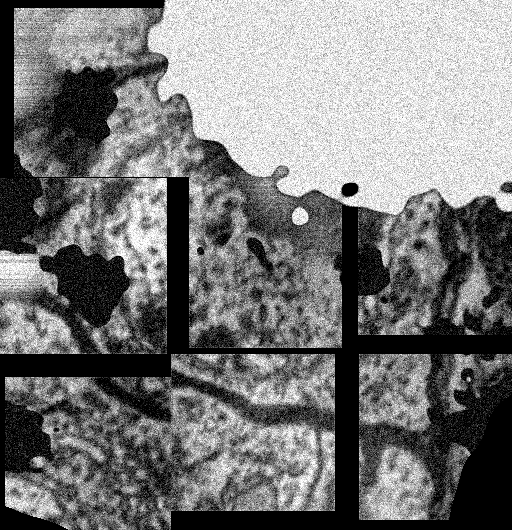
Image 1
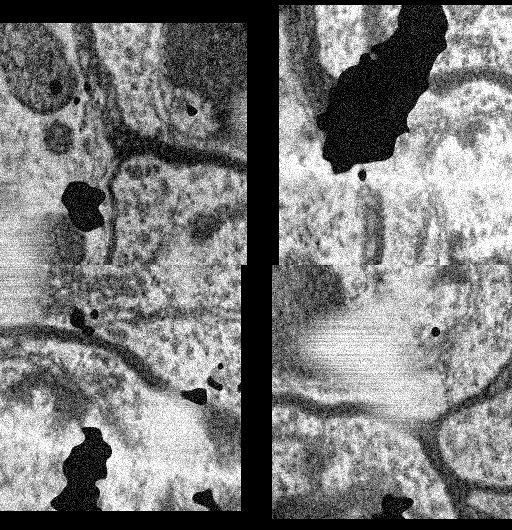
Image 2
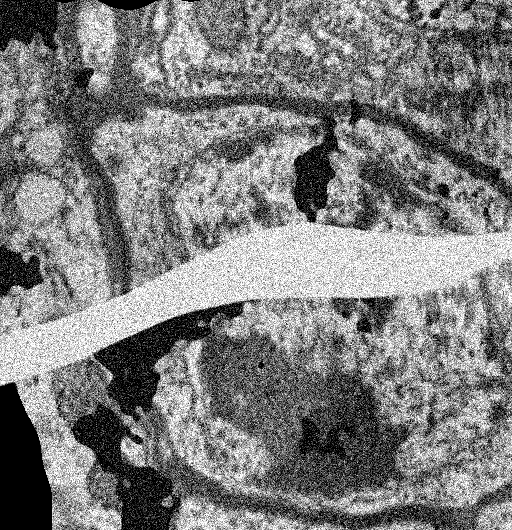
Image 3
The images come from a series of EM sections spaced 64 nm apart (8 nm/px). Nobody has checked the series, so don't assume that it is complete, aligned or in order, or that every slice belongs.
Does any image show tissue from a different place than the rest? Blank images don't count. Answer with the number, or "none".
none

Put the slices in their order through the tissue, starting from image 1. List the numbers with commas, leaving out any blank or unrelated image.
1, 2, 3

